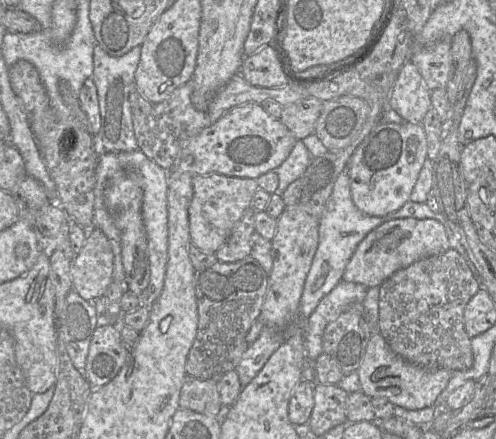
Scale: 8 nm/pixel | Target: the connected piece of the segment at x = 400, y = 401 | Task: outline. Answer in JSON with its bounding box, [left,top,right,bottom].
[357,333,451,410]

